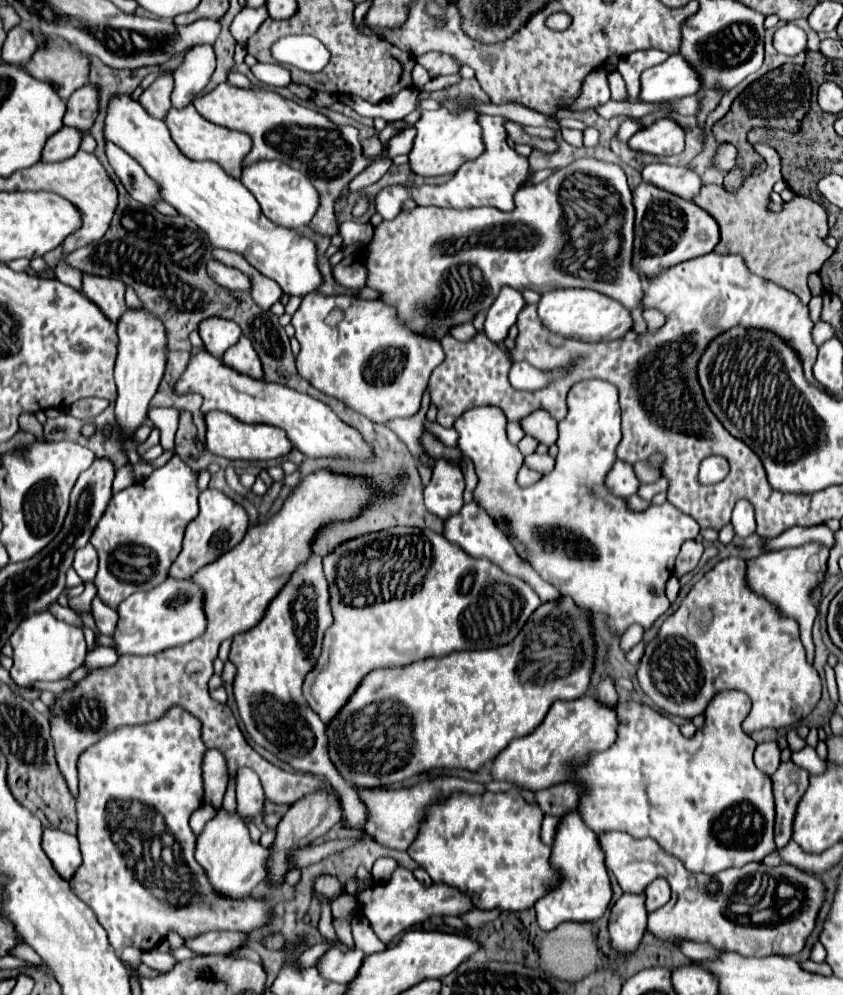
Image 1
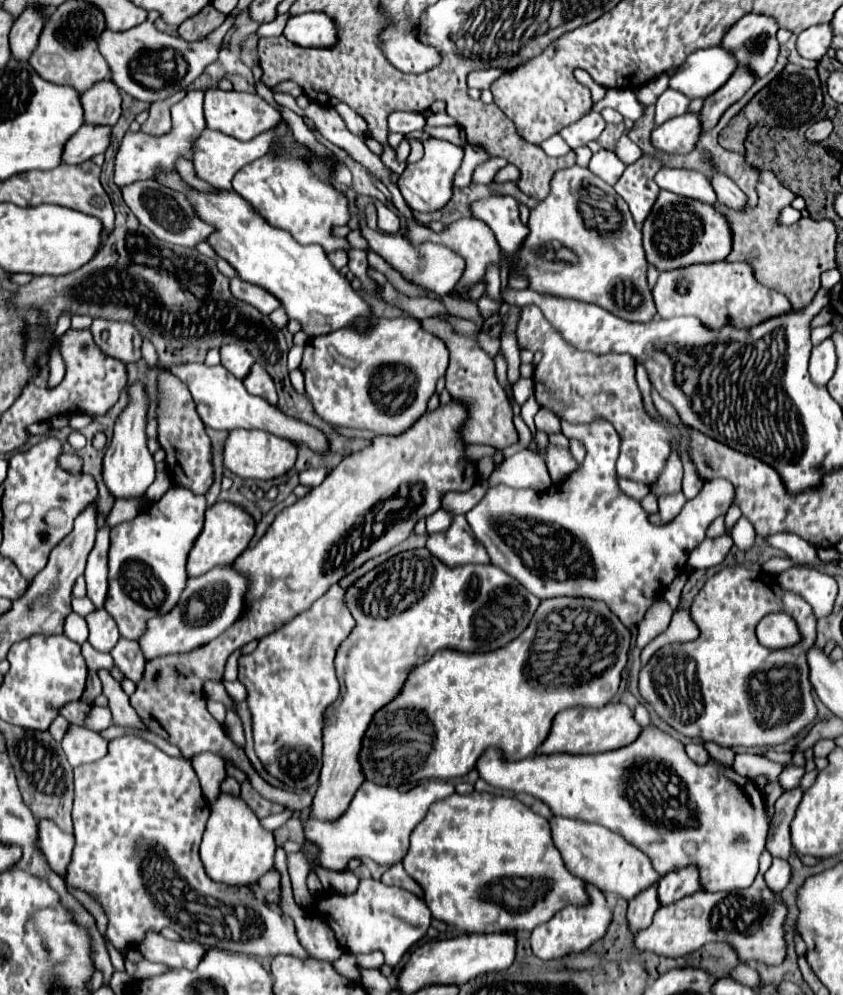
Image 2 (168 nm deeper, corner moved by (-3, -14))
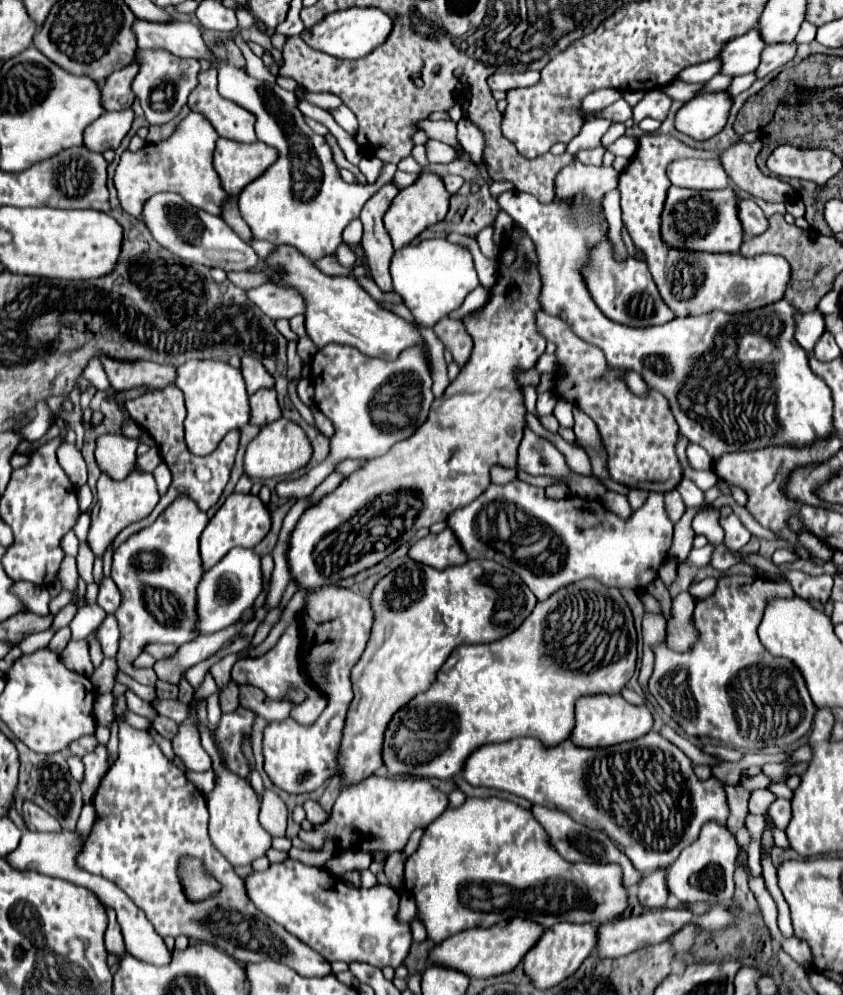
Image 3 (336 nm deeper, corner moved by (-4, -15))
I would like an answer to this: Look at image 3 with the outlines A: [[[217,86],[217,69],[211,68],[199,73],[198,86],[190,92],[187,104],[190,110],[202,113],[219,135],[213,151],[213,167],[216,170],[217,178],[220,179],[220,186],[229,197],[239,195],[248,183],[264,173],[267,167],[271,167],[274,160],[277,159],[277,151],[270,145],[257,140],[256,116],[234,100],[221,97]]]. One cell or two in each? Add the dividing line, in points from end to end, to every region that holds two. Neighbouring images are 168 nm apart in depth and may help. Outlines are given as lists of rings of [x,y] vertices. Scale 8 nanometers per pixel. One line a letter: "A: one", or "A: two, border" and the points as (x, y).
A: two, border (219, 137), (223, 136), (238, 142), (247, 143), (257, 140)

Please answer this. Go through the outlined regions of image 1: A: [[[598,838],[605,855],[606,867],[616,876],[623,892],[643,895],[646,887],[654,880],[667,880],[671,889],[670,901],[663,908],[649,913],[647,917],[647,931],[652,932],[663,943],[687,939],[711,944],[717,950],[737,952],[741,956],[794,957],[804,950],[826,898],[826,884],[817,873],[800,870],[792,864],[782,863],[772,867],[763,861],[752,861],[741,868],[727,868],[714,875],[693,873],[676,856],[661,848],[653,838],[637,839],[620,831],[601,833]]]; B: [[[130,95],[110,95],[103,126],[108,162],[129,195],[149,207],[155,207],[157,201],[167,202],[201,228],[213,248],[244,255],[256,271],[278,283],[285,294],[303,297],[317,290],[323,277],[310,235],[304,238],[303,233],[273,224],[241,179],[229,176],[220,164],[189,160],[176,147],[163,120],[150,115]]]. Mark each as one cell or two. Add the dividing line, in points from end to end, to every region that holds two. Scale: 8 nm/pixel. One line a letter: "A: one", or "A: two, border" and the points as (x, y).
A: one
B: two, border (105, 141), (109, 140), (121, 147), (137, 161), (155, 182), (161, 200)

